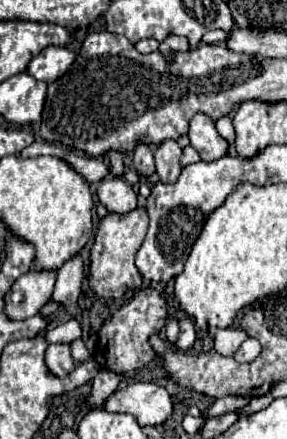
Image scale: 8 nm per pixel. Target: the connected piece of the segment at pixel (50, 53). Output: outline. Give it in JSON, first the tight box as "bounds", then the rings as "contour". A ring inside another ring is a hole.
{"bounds":[28,47,76,83],"contour":[[[46,47],[42,49],[28,65],[28,73],[32,77],[36,77],[38,81],[46,81],[46,83],[52,83],[56,81],[58,77],[62,77],[70,65],[74,63],[76,59],[76,53],[70,51],[68,47]]]}

